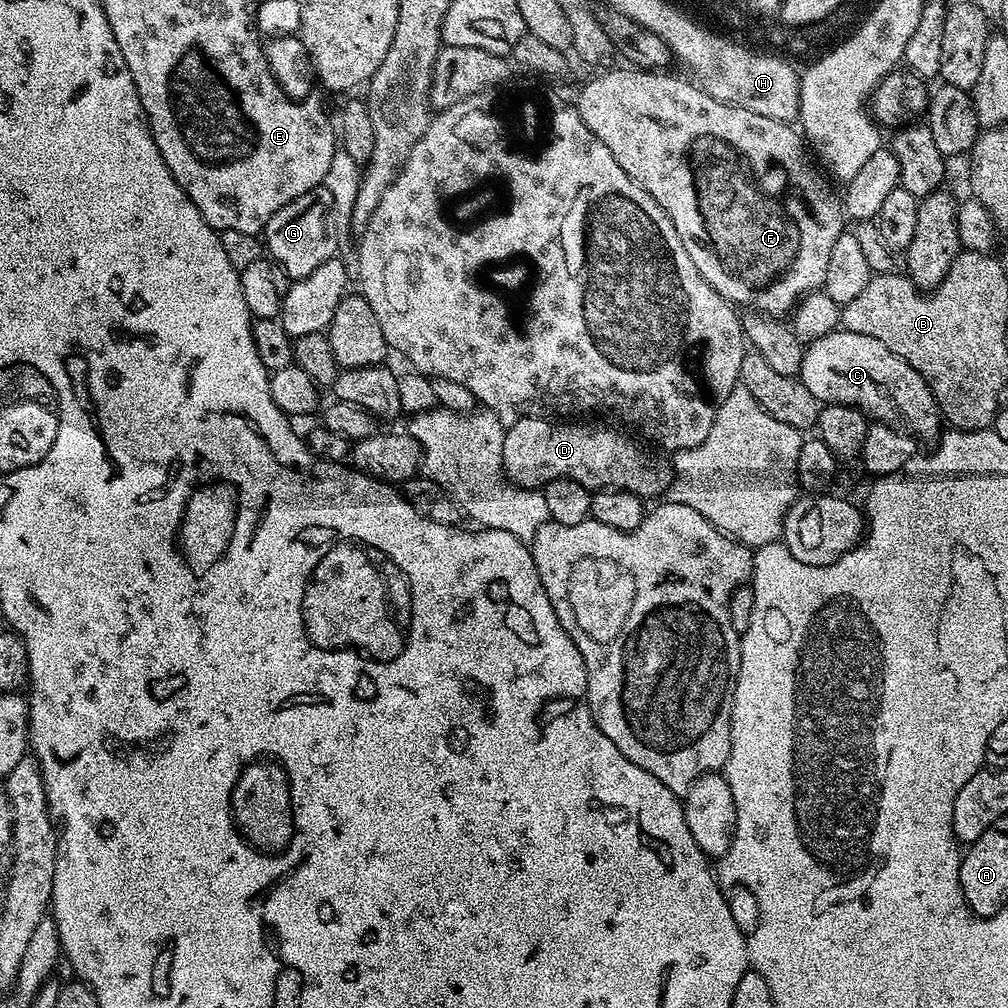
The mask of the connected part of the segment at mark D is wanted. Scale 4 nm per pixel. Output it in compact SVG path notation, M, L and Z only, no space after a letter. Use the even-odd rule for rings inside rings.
M524 416L518 422L507 425L500 461L505 477L518 488L543 489L545 484L558 478L570 478L589 490L602 488L621 488L635 496L649 498L667 493L670 483L670 472L656 460L651 460L631 435L623 436L612 428L599 428L596 424L576 424L580 422L557 422L542 416Z

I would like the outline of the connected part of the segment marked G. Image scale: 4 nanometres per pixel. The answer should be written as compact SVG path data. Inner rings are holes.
M323 186L310 190L294 202L286 202L282 210L278 210L270 218L262 233L263 243L269 257L281 268L291 280L306 278L322 262L333 259L336 252L336 235L338 229L330 222L332 216L332 199Z

